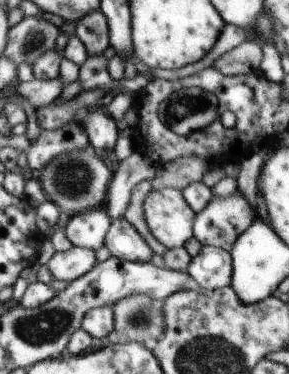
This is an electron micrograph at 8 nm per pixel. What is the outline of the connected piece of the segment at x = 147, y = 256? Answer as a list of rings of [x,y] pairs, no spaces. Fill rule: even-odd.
[[[125,217],[112,220],[105,247],[112,256],[132,262],[150,262],[154,253]]]

